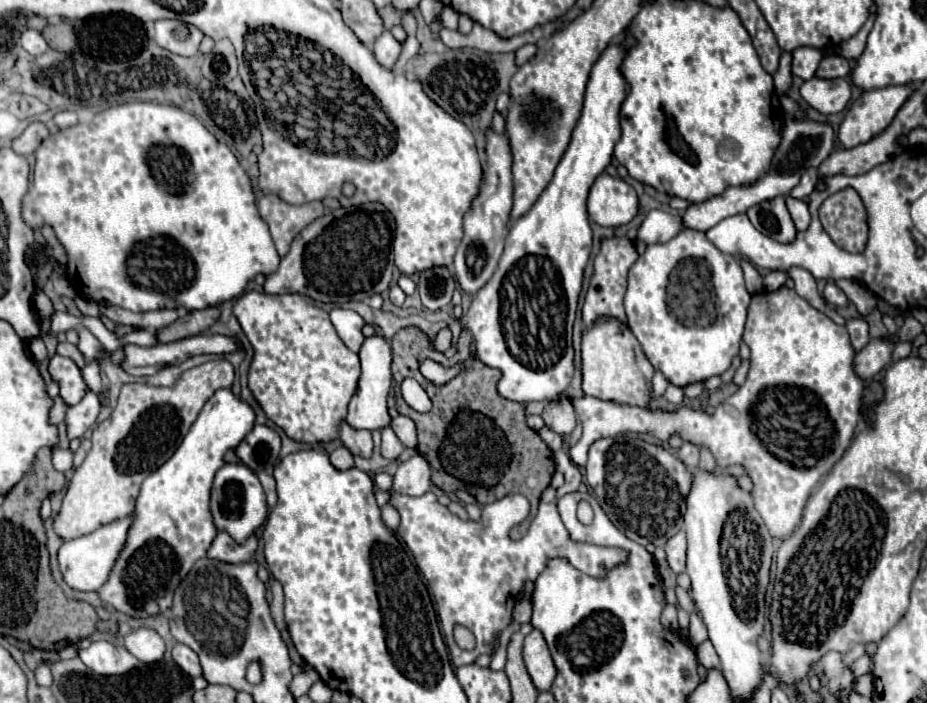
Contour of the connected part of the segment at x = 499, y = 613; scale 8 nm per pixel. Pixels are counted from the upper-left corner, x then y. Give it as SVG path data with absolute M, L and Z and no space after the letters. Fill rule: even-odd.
M427 492L419 498L395 494L391 498L391 504L401 514L397 536L415 556L415 564L419 566L435 602L445 644L455 666L471 664L477 660L477 656L493 650L495 634L503 632L511 622L511 612L515 602L519 600L523 582L535 580L549 558L565 556L575 568L593 578L605 578L615 566L627 562L625 550L573 542L559 518L555 502L541 502L529 532L517 542L511 540L511 546L507 546L509 530L523 522L529 510L529 502L521 494L511 494L493 504L487 504L479 522L463 522L461 518L453 516L447 506L437 502L437 496L433 492ZM507 550L511 550L511 554L507 554ZM455 624L463 624L475 634L477 644L473 650L461 650L457 646L457 642L453 640Z

